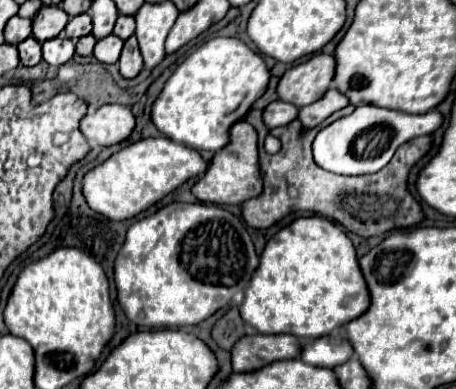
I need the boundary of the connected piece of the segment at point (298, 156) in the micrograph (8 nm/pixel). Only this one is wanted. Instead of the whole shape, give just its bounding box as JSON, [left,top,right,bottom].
[240,105,432,237]

